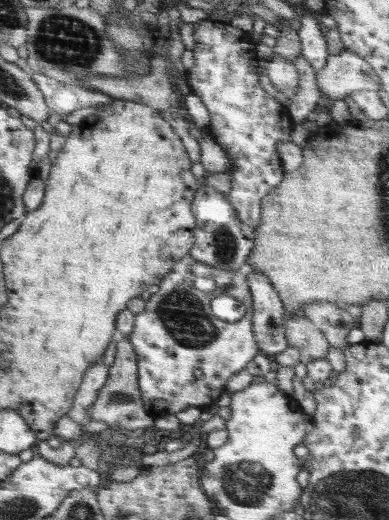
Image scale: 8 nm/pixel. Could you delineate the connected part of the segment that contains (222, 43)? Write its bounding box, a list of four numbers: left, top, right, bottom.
[188,19,293,227]

